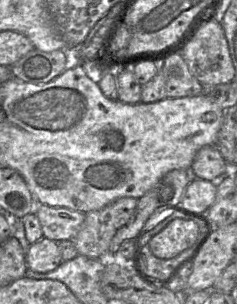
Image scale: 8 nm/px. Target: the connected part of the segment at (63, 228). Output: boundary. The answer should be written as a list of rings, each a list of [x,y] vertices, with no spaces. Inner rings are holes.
[[[38,205],[35,215],[40,221],[43,237],[54,241],[72,239],[85,219],[85,213],[47,205]]]

